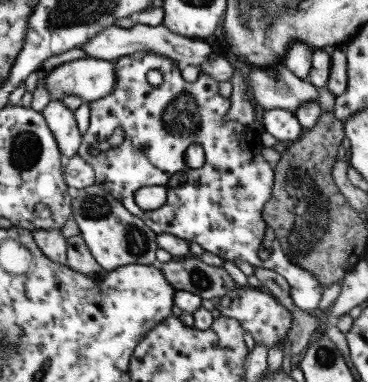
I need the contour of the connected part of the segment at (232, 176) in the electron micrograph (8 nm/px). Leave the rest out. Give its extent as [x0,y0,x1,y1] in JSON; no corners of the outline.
[76,51,323,312]

